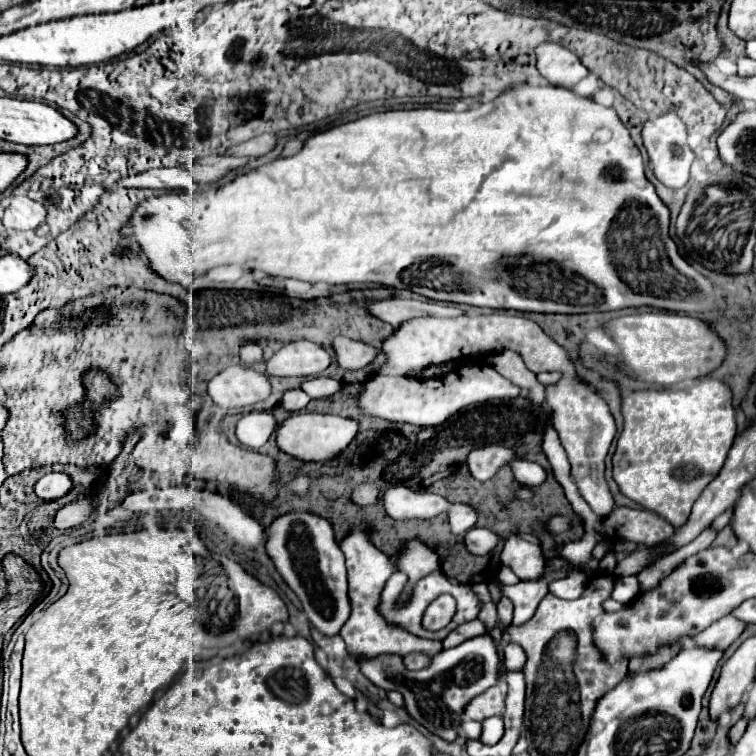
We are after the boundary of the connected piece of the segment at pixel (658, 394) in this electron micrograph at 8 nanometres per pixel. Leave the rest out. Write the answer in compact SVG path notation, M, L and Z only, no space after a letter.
M704 378L680 390L640 390L622 398L624 430L612 458L612 476L620 492L642 508L682 526L704 486L720 472L736 436L736 416L728 386L716 378Z

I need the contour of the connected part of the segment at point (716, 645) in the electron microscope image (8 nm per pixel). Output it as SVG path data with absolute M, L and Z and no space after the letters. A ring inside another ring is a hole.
M724 616L708 626L708 630L702 630L696 634L696 638L690 638L694 646L712 646L714 650L726 650L744 630L746 622L734 618L734 616Z

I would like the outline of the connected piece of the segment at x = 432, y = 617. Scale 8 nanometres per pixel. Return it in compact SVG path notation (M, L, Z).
M442 594L438 596L426 610L426 616L424 616L424 628L426 630L440 630L444 628L452 616L454 616L454 610L456 610L456 602L450 594Z

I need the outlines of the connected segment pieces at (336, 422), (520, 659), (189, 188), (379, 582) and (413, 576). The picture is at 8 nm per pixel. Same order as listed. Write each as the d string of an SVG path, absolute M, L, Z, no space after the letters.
M300 412L290 416L286 422L282 422L280 428L276 430L276 436L278 436L280 450L284 450L290 456L296 456L302 460L328 460L334 454L342 452L352 442L356 432L358 432L356 418Z
M508 644L504 650L504 664L508 670L524 670L524 662L526 662L526 654L522 650L520 644Z
M156 168L148 170L140 176L130 176L120 182L122 186L140 186L140 188L166 188L166 190L184 190L184 192L198 192L200 184L190 176L186 168Z
M356 528L352 530L350 536L344 538L342 542L342 552L346 554L346 568L348 568L348 596L350 596L350 618L348 622L342 626L340 636L344 638L348 650L352 656L378 656L378 654L400 654L406 656L410 652L422 650L422 652L430 652L436 654L442 650L442 644L438 640L426 640L420 636L410 634L408 630L404 630L402 626L396 626L392 622L388 622L380 612L380 594L388 582L388 578L398 570L394 562L390 562L390 558L386 554L382 554L378 548L372 546L372 542L368 540L368 534L364 528Z
M412 540L408 542L402 552L398 556L392 558L400 572L404 572L412 582L424 578L426 574L434 572L436 568L440 568L438 564L438 556L436 552L432 552L426 544L422 544L420 540Z

